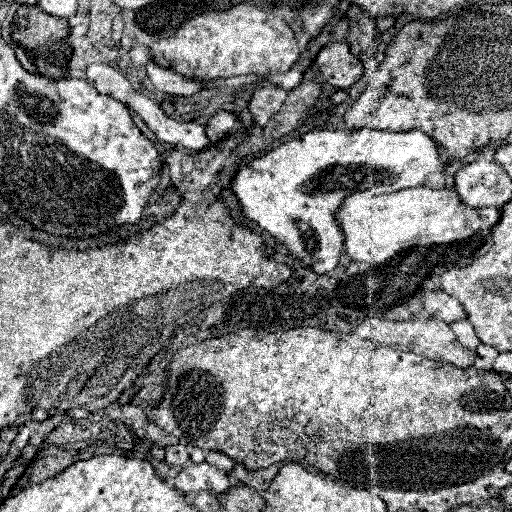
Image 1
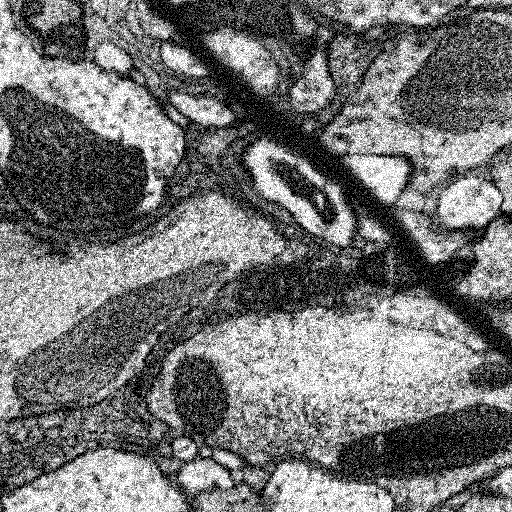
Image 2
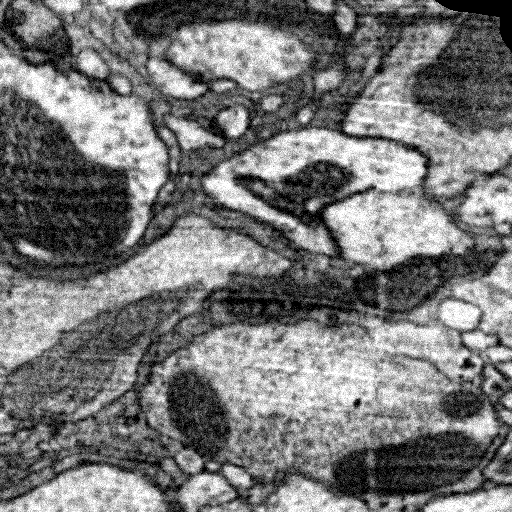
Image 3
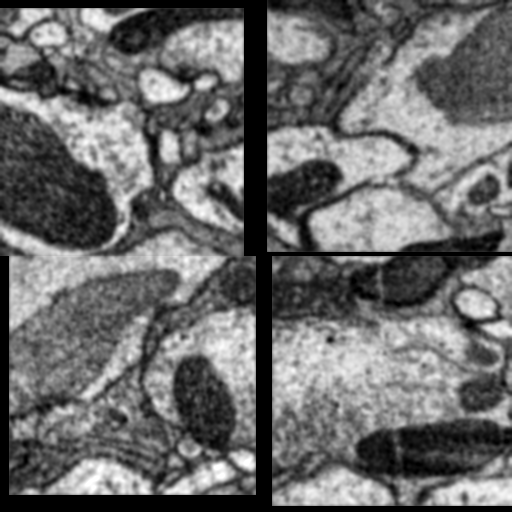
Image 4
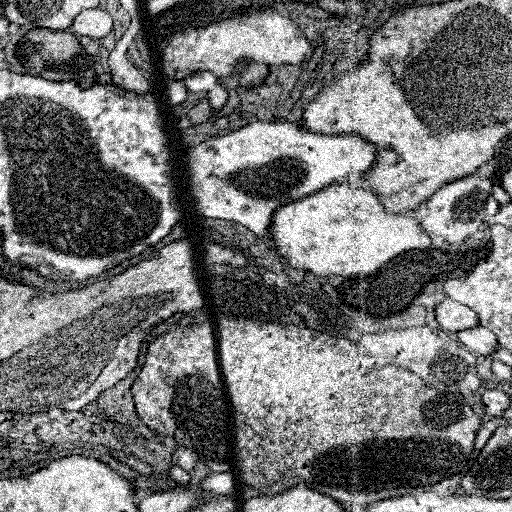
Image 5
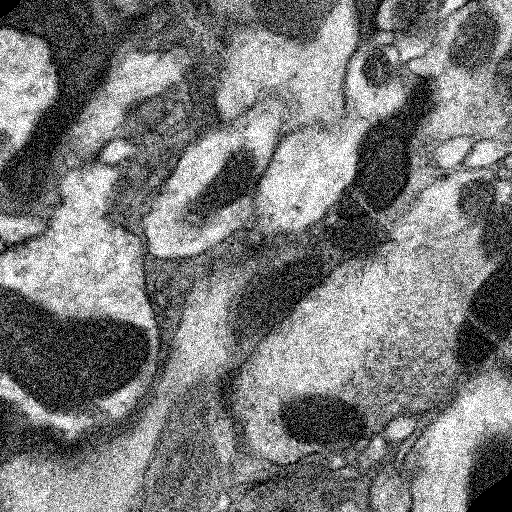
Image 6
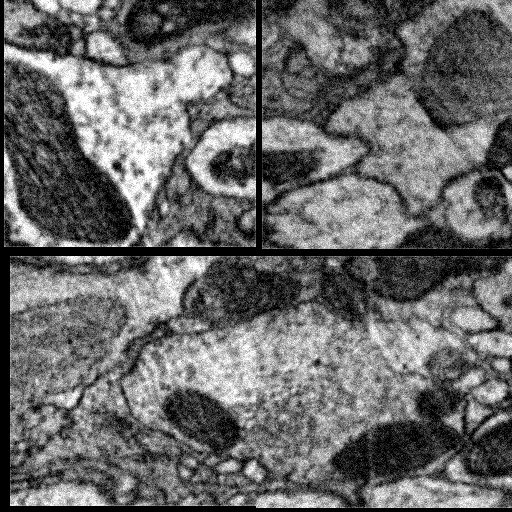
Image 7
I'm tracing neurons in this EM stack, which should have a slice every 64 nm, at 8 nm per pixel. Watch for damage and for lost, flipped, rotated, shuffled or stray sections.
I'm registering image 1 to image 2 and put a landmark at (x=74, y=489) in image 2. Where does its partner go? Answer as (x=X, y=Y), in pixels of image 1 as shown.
(x=68, y=496)

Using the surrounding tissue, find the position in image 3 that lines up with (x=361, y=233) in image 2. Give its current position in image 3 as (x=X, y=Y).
(x=351, y=252)

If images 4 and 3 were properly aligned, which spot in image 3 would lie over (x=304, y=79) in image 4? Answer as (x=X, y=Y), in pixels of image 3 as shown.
(x=300, y=90)

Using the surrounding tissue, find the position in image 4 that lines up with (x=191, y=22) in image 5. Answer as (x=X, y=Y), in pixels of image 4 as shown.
(x=195, y=19)

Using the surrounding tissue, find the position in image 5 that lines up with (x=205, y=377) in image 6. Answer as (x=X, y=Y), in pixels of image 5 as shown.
(x=153, y=301)

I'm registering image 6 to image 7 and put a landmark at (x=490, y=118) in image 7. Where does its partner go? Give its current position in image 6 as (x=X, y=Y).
(x=339, y=2)

